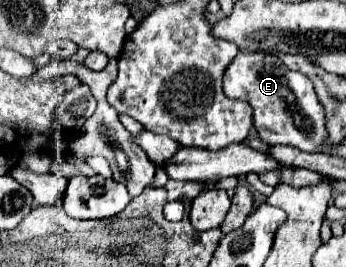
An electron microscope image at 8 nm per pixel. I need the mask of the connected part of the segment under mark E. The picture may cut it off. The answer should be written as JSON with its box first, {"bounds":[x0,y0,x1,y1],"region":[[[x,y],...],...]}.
{"bounds":[222,52,326,152],"region":[[[240,52],[224,70],[222,90],[230,100],[248,102],[254,110],[254,128],[266,144],[290,144],[306,152],[314,152],[326,138],[324,110],[314,94],[310,78],[300,72],[286,70],[272,54]]]}

